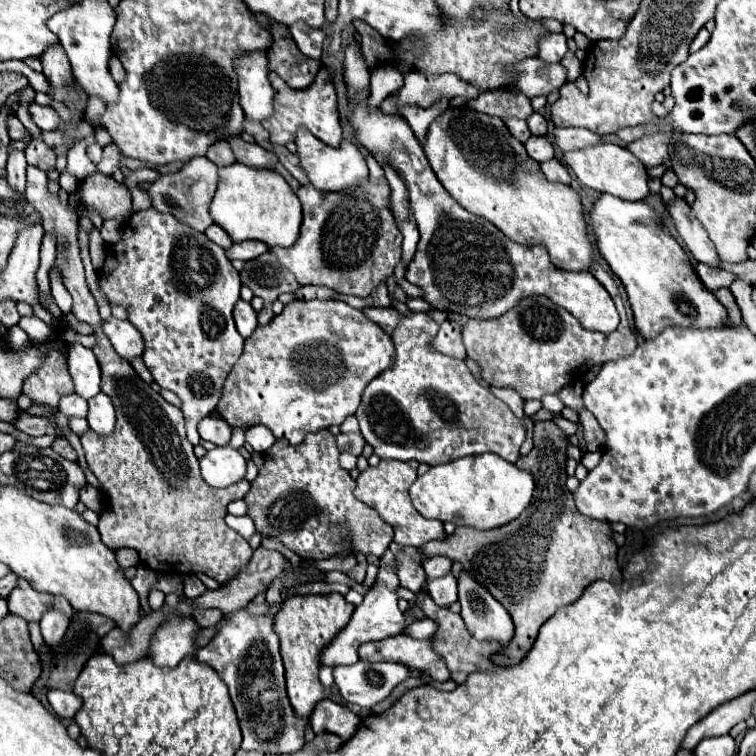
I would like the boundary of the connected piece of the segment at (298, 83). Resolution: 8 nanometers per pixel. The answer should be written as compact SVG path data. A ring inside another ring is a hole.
M269 21L267 29L273 37L273 43L267 51L269 71L275 71L291 89L309 87L313 83L321 63L305 57L297 49L297 45L295 45L295 41L285 25Z

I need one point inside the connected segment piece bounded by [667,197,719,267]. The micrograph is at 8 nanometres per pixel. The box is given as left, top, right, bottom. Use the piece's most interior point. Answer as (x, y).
(689, 229)

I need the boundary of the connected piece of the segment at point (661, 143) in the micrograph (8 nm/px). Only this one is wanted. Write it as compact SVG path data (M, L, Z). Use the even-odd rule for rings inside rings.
M673 131L667 133L657 133L651 137L641 137L637 141L633 141L627 149L643 163L643 165L661 165L669 153L669 139L671 139Z

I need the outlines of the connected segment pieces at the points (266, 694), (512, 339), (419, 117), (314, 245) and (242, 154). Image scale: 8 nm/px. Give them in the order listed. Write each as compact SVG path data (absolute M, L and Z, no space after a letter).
M243 609L225 615L219 623L219 633L209 645L197 651L195 659L199 663L207 663L217 671L223 683L227 683L243 733L241 749L261 753L295 753L305 745L307 719L297 717L289 703L279 655L279 637L273 631L273 619L265 615L251 617Z
M599 263L591 267L591 273L601 283L607 283L607 291L621 315L619 327L607 335L587 331L563 307L541 295L523 299L499 319L469 319L463 327L463 343L467 357L481 367L483 381L493 387L511 387L523 399L541 399L545 393L557 393L563 385L571 383L593 367L601 367L607 361L631 355L637 347L637 337L629 329L619 289L613 277L603 271Z
M443 99L443 101L435 103L435 105L433 105L433 107L429 107L429 109L403 105L401 115L403 115L403 117L405 117L405 121L411 125L411 129L413 129L413 133L415 133L415 137L419 139L419 143L423 143L423 139L425 139L425 135L427 135L429 125L433 123L433 119L435 119L441 111L445 111L445 109L447 109L447 105L449 105L449 101L447 101L447 99Z
M365 177L361 185L353 187L341 193L323 193L313 185L301 185L297 189L303 205L301 235L295 245L275 247L271 251L301 285L325 285L337 293L367 297L399 263L403 237L389 209L389 183L373 183L371 177Z
M233 135L233 139L227 139L227 143L233 147L233 155L235 155L237 163L243 163L243 165L249 165L255 169L265 169L267 165L277 163L277 157L271 151L263 149L257 143L247 143L239 135Z

